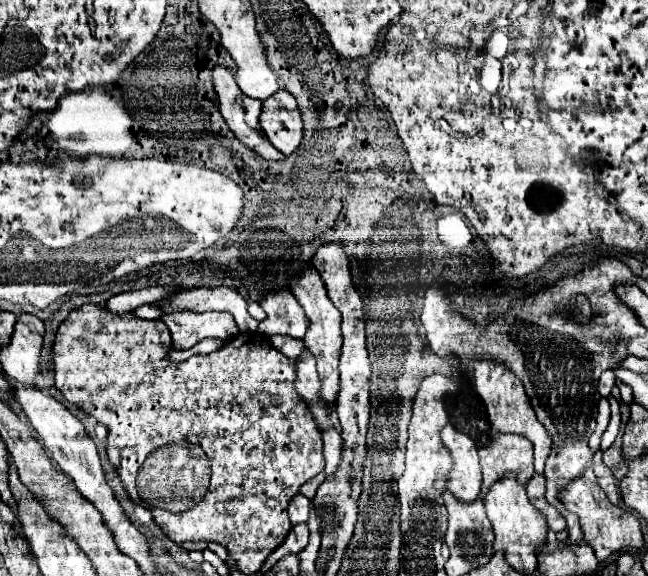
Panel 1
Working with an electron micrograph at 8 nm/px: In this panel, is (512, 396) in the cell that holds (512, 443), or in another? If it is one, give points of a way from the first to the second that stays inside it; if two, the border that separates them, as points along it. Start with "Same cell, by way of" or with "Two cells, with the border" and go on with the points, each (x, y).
Two cells, with the border (496, 433), (519, 434), (520, 436), (524, 436), (524, 438), (530, 440), (533, 446), (535, 473)

